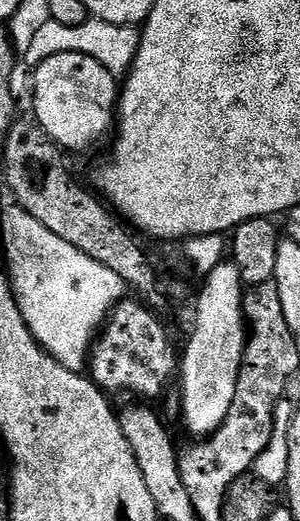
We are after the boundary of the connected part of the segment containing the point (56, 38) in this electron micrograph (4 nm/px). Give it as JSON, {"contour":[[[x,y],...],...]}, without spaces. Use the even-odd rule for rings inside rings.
{"contour":[[[91,17],[89,22],[80,24],[80,28],[64,28],[64,24],[49,22],[40,28],[40,33],[32,39],[32,45],[24,55],[24,62],[27,67],[33,68],[44,64],[48,56],[60,56],[60,52],[80,52],[84,56],[92,56],[115,80],[125,79],[133,66],[138,49],[142,43],[142,31],[138,26],[125,26],[124,24],[112,24],[99,18]]]}

